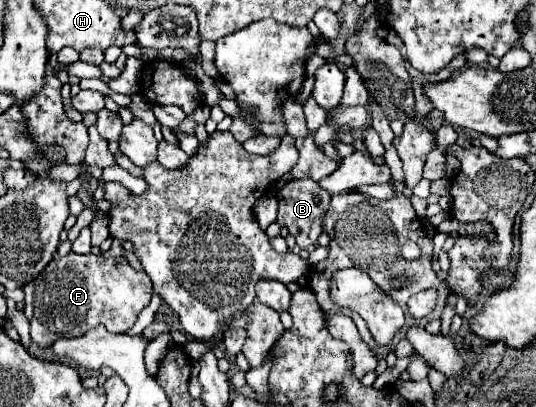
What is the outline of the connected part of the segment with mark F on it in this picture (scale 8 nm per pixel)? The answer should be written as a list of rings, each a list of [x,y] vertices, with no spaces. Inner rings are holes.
[[[69,253],[53,259],[41,271],[41,277],[29,281],[23,291],[31,339],[41,349],[51,347],[65,333],[69,333],[69,339],[81,337],[97,325],[105,325],[111,333],[127,333],[153,295],[149,277],[135,271],[125,257],[101,257],[95,253]]]

